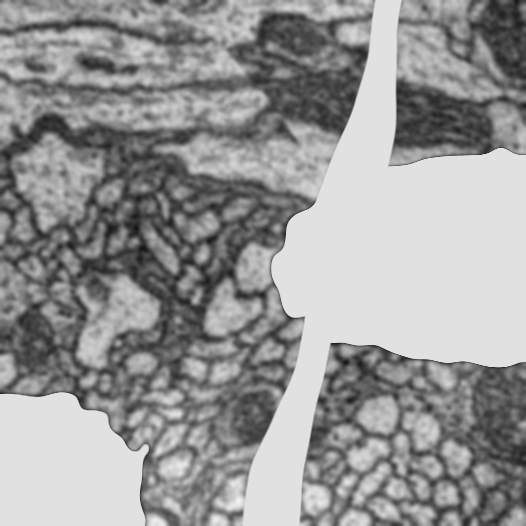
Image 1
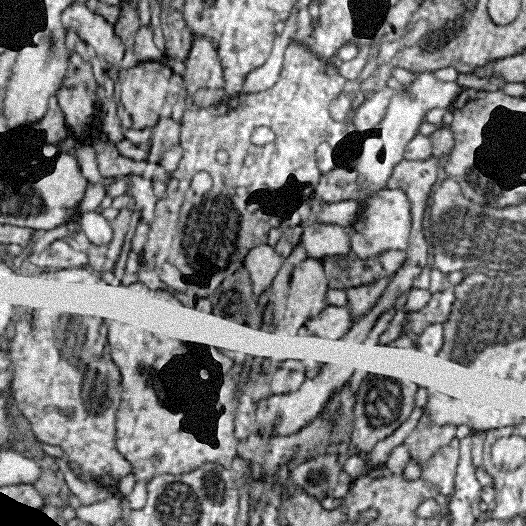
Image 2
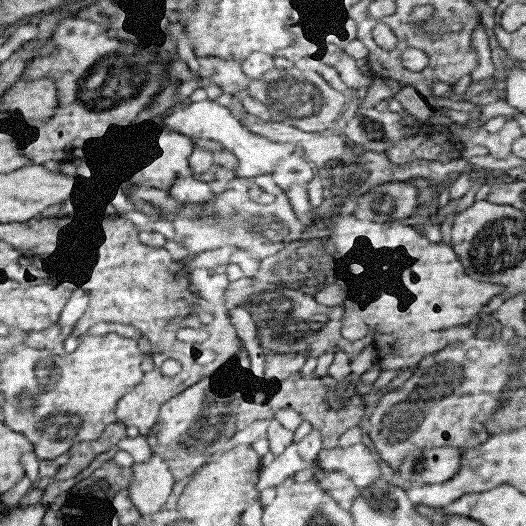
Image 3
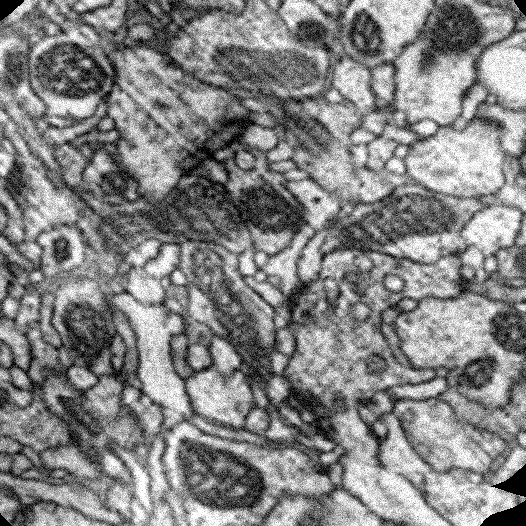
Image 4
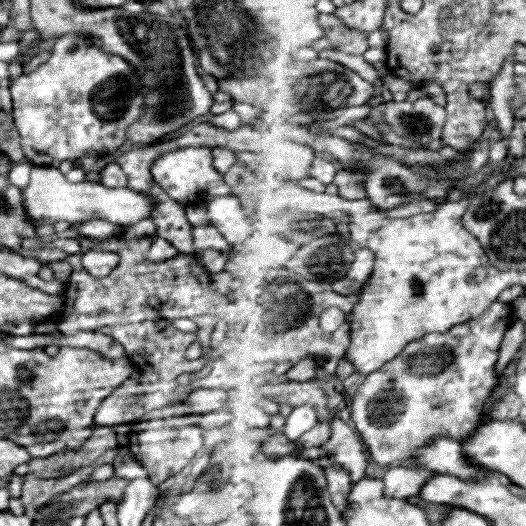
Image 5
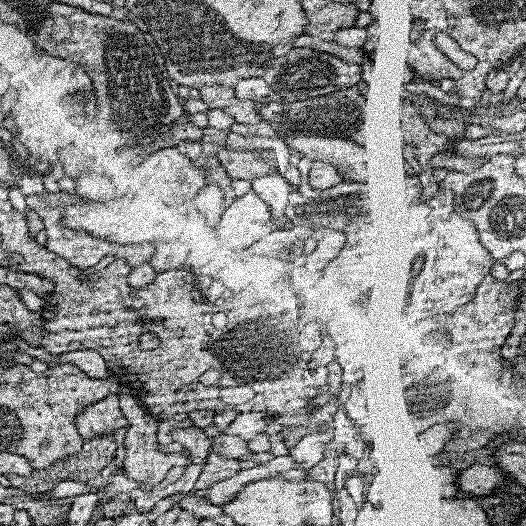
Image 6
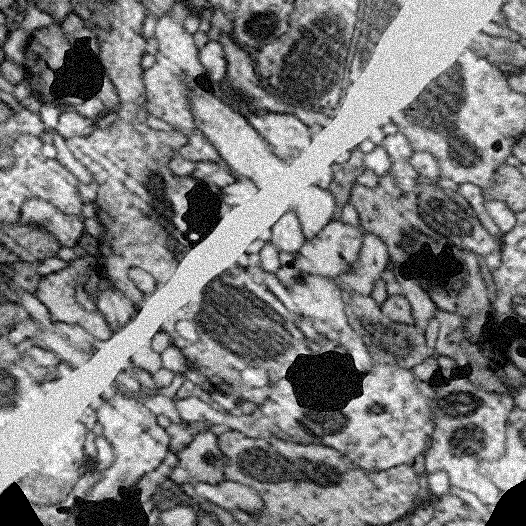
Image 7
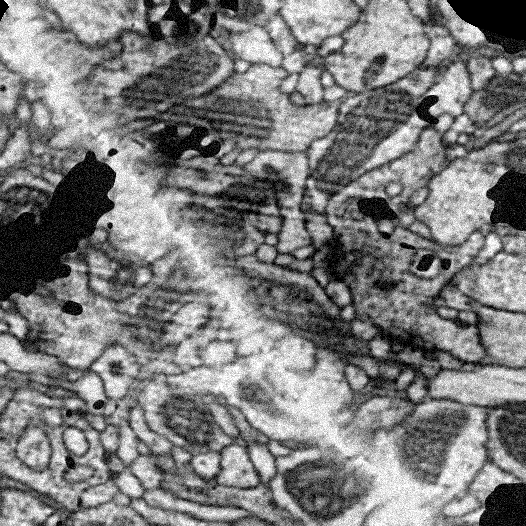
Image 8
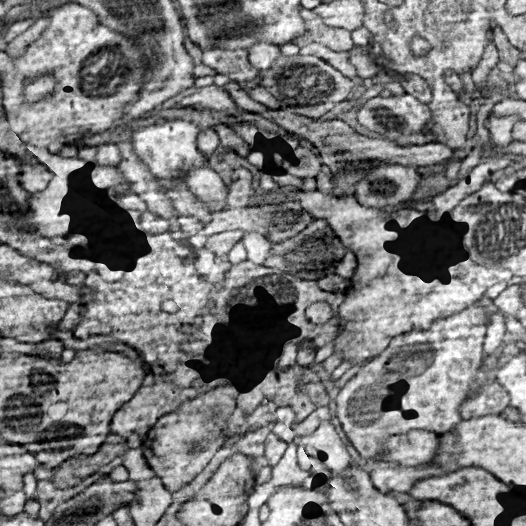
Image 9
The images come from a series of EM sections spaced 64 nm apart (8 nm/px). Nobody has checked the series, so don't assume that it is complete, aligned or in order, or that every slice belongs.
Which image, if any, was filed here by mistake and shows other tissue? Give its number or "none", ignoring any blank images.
1

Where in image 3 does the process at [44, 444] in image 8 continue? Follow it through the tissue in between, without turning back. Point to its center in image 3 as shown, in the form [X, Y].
[422, 13]

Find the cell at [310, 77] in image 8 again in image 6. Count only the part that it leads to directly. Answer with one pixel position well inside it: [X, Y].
[232, 446]

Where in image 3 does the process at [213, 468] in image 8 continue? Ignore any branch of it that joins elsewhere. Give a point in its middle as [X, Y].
[257, 64]

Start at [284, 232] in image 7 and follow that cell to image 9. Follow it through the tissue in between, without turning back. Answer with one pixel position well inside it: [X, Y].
[202, 182]

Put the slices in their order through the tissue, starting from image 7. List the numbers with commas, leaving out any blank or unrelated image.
7, 6, 2, 5, 9, 3, 4, 8

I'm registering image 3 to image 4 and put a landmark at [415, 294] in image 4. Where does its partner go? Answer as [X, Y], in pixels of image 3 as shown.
[146, 378]

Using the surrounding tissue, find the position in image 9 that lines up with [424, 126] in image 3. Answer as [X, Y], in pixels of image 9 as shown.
[428, 113]

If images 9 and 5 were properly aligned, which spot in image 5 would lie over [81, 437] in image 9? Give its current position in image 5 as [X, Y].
[66, 432]

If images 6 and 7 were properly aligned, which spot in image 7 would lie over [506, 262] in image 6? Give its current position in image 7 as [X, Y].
[431, 470]

